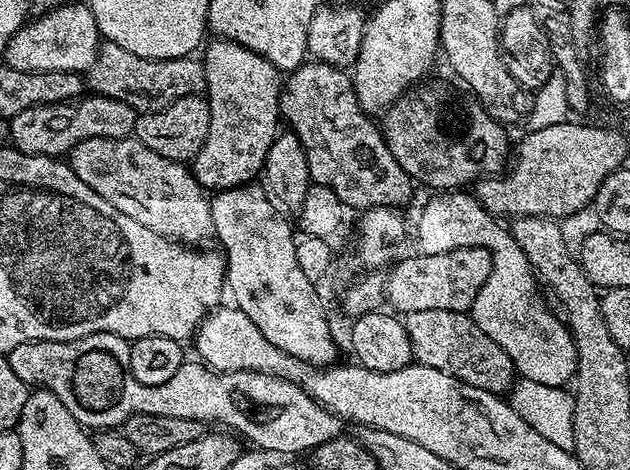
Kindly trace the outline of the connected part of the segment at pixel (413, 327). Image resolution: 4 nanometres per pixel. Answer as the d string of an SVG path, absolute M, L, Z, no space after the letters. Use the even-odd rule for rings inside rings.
M418 309L404 315L402 322L410 337L410 349L415 362L442 373L450 373L450 377L458 377L458 381L466 381L466 385L474 385L499 396L503 396L513 386L518 374L510 357L506 355L506 350L478 329L468 313L446 309Z

